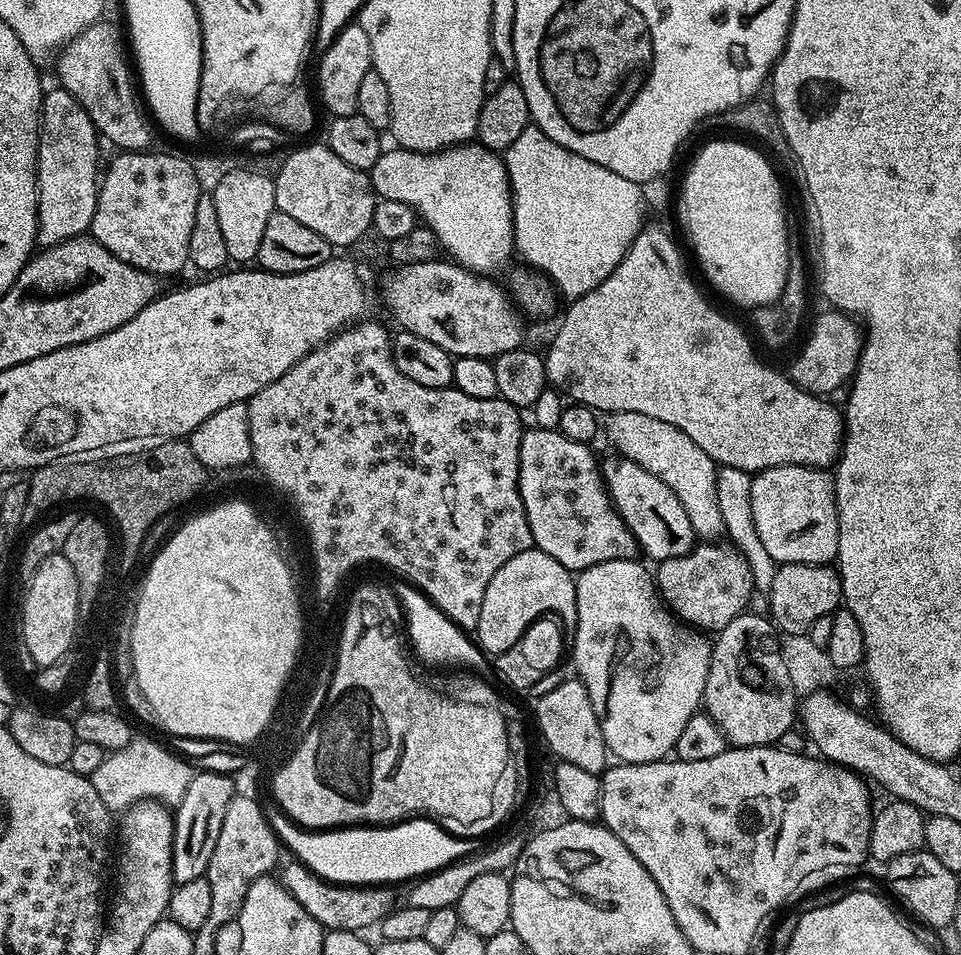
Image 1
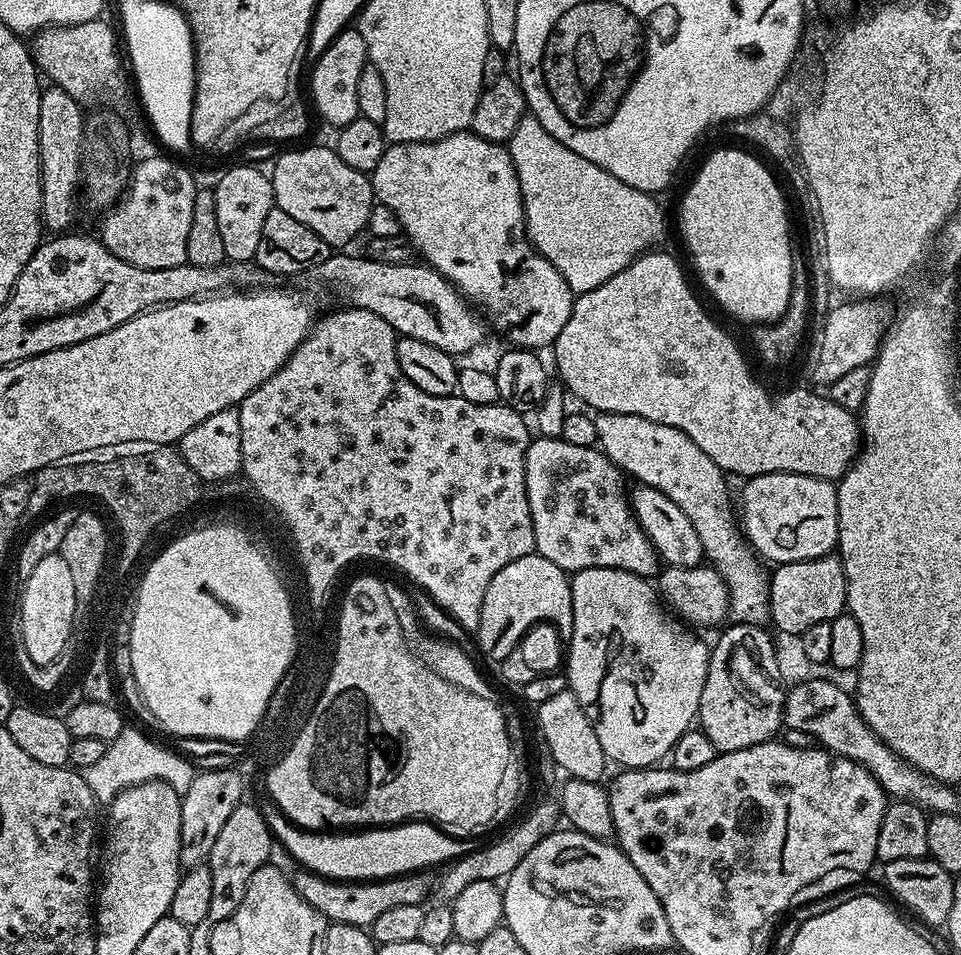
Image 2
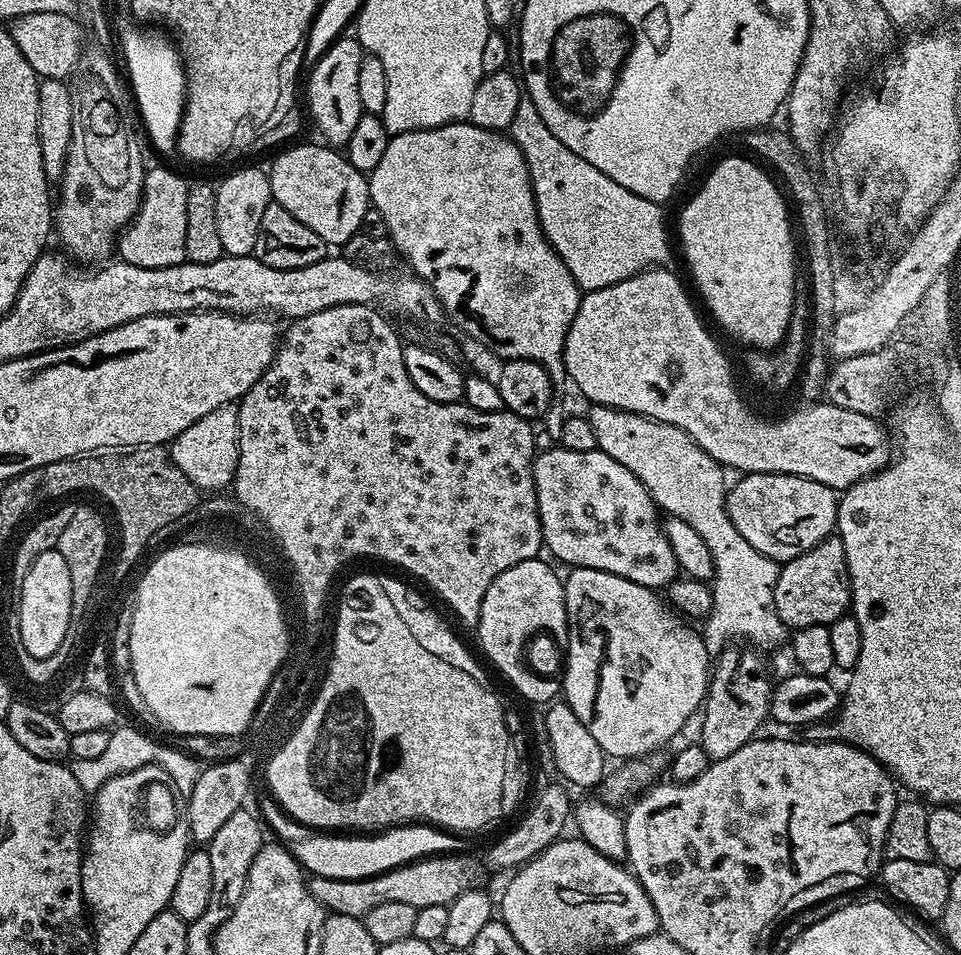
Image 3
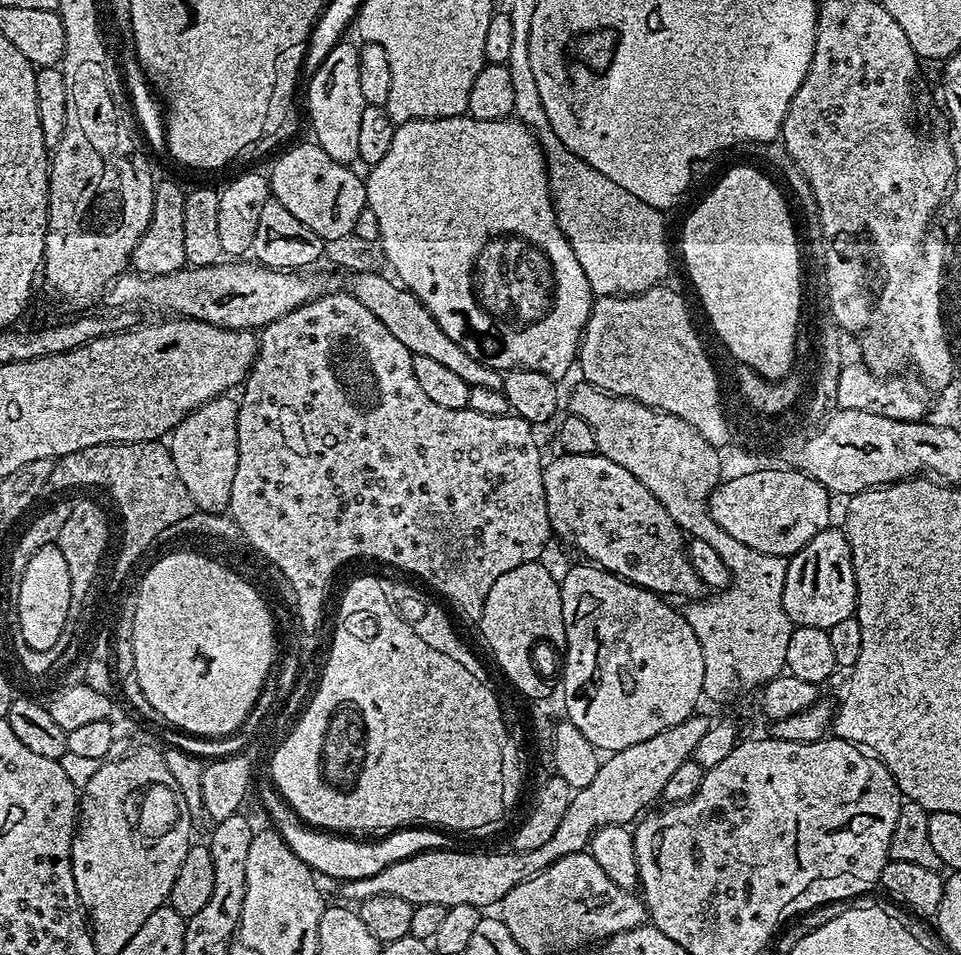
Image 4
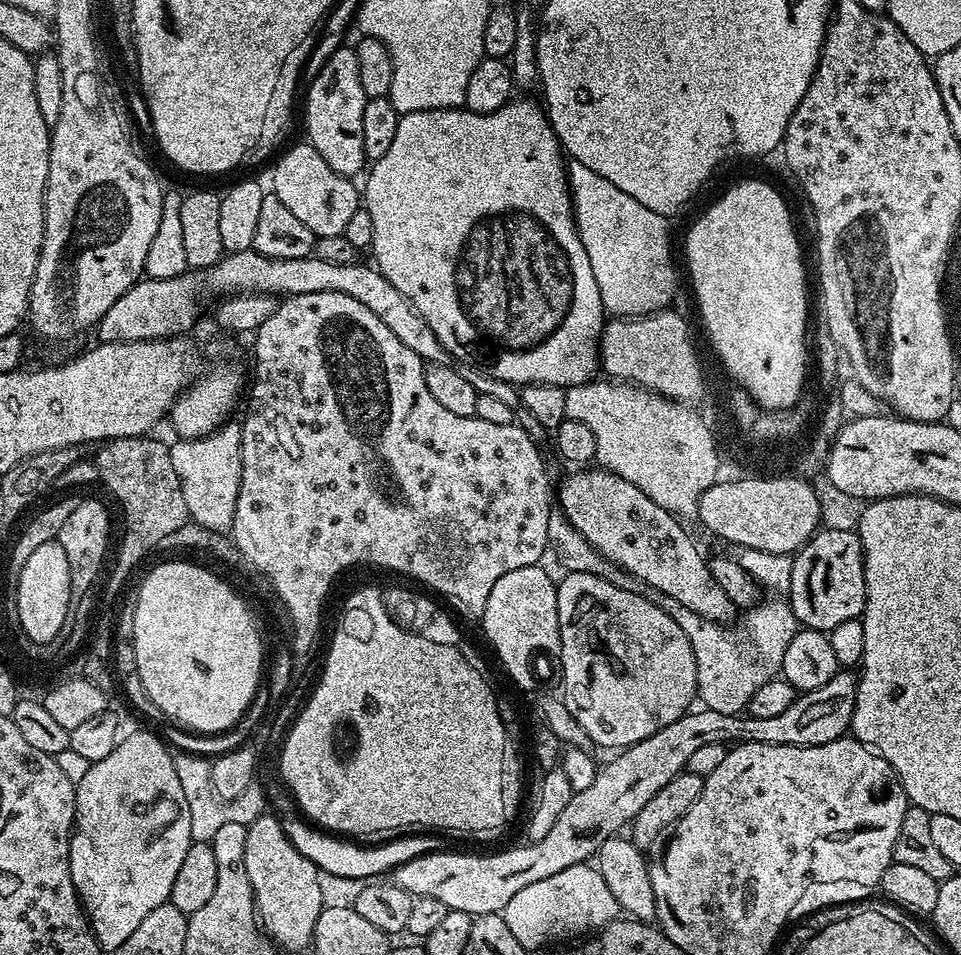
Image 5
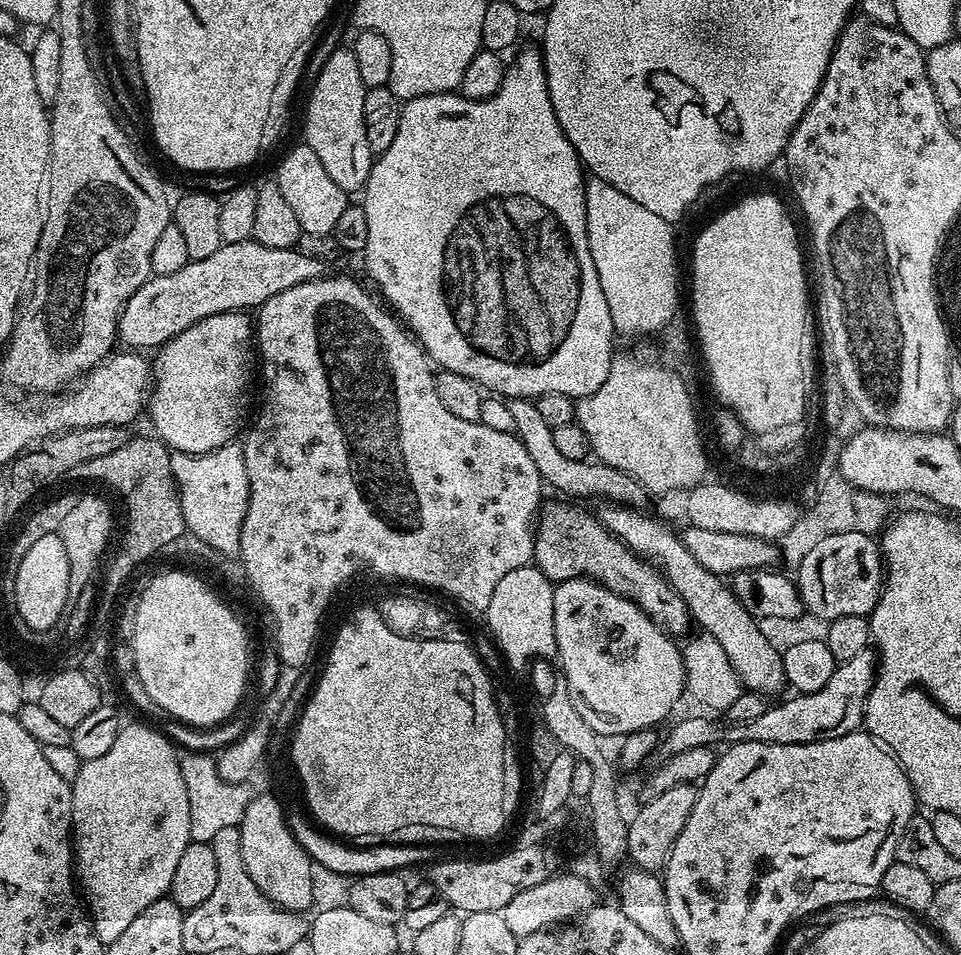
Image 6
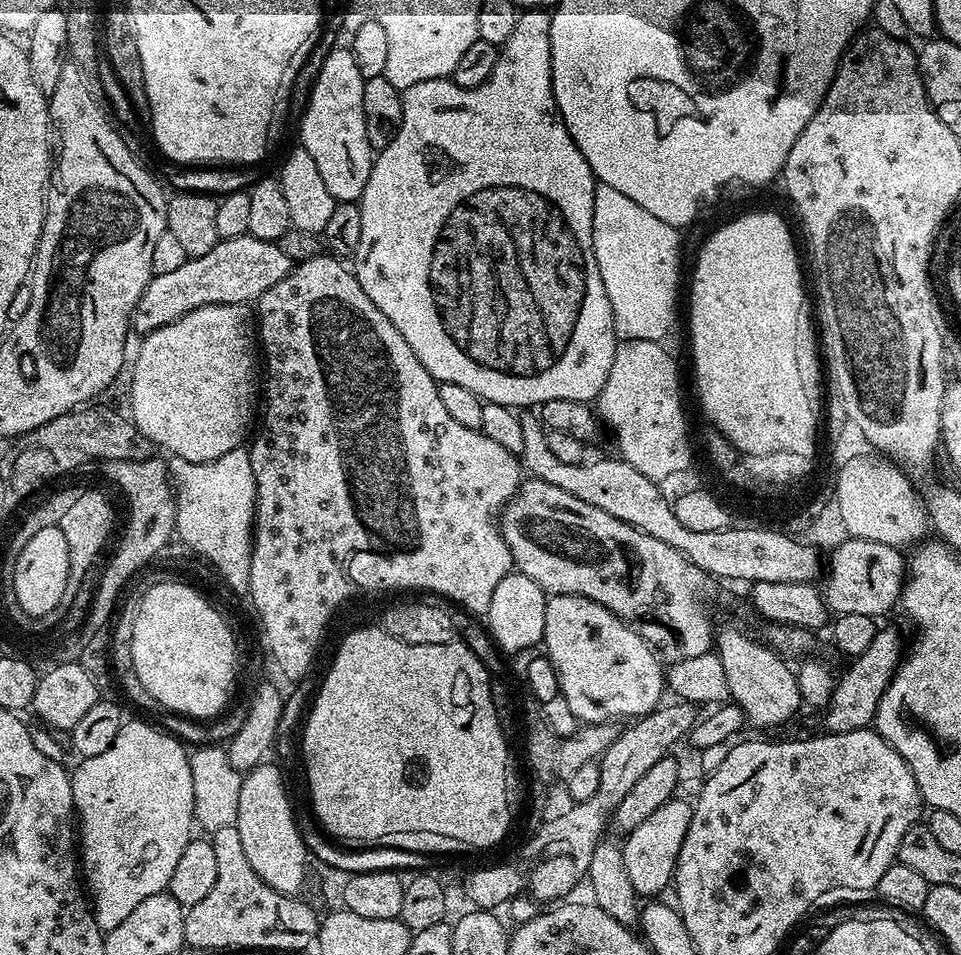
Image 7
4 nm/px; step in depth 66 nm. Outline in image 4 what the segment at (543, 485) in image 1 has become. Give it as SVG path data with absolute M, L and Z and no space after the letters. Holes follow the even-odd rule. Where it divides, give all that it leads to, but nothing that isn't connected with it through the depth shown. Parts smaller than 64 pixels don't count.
M556 454L552 461L549 459L544 465L544 489L546 510L555 539L557 536L573 544L584 555L581 557L585 561L665 598L696 598L699 592L705 591L704 583L698 578L688 557L684 533L670 517L669 511L634 474L616 462L599 454Z

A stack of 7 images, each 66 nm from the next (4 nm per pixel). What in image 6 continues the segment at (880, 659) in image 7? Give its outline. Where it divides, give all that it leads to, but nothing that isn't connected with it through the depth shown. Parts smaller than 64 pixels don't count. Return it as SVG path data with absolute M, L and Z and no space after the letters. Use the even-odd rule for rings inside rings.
M866 647L862 649L858 654L854 654L854 658L850 658L849 660L841 660L836 665L836 669L834 670L834 674L830 674L830 682L826 682L826 686L822 686L822 690L818 690L817 692L802 692L796 695L793 695L793 700L788 700L785 704L775 704L773 703L769 708L766 709L758 718L754 718L754 722L746 722L745 724L728 724L727 727L723 723L719 724L719 719L713 718L708 714L700 714L704 716L688 716L685 720L680 720L676 725L673 726L672 729L669 730L665 736L662 736L662 743L659 745L658 752L661 757L667 758L670 756L674 756L676 754L682 754L684 750L694 750L695 748L712 748L716 746L716 743L719 742L720 739L725 736L728 739L727 743L729 745L740 744L744 740L753 740L754 742L766 742L767 744L809 744L810 742L822 742L823 740L829 740L830 738L842 738L846 734L850 734L851 732L857 731L863 725L864 722L864 711L866 710L866 702L868 701L868 695L872 692L872 687L876 684L876 674L878 671L878 656L875 651L871 647Z

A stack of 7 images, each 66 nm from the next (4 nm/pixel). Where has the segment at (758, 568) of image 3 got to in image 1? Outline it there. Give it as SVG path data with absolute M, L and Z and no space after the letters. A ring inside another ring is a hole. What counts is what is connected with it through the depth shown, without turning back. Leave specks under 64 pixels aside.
M633 412L607 413L602 428L605 433L608 431L608 440L616 447L613 449L619 455L630 458L630 462L638 462L642 470L650 470L654 478L662 478L662 482L666 482L666 486L670 486L670 490L678 494L678 502L682 502L682 510L686 510L692 529L701 541L716 542L725 535L721 507L718 506L718 492L715 489L718 465L710 458L710 454L706 454L706 450L702 450L702 446L698 446L698 442L694 442L694 438L682 434L682 430L678 430L678 426L670 422L650 418L650 414L634 414Z

